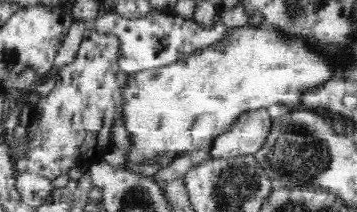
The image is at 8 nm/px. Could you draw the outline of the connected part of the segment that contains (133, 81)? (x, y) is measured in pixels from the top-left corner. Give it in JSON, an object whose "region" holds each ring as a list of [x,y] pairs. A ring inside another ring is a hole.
{"region":[[[251,25],[233,30],[232,35],[219,46],[199,50],[166,66],[127,74],[121,92],[122,125],[128,133],[125,168],[131,170],[133,165],[143,165],[161,157],[173,159],[189,151],[208,151],[216,137],[231,128],[240,116],[271,105],[298,108],[298,97],[305,88],[316,86],[334,75],[330,59],[315,52],[309,53],[301,39],[288,41],[274,29],[256,29]]]}

